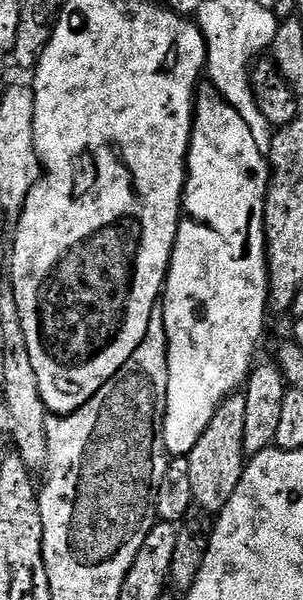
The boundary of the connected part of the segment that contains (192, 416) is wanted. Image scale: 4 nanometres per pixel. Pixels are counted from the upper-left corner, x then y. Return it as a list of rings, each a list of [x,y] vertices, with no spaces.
[[[210,85],[198,88],[195,97],[195,118],[191,120],[191,148],[187,150],[187,185],[183,189],[183,211],[186,217],[179,220],[179,232],[175,238],[175,248],[171,254],[171,264],[167,270],[167,281],[161,296],[161,310],[165,317],[165,333],[167,334],[167,356],[169,357],[169,393],[167,394],[167,412],[163,422],[163,436],[167,446],[167,454],[171,457],[185,457],[201,441],[201,433],[209,429],[209,421],[213,421],[213,413],[230,395],[236,394],[246,384],[253,364],[256,362],[255,346],[263,335],[263,322],[269,316],[269,284],[267,282],[267,226],[265,225],[265,205],[267,204],[267,184],[269,182],[269,163],[264,152],[253,141],[253,133],[249,133],[249,125],[245,125],[245,117],[217,93]]]

